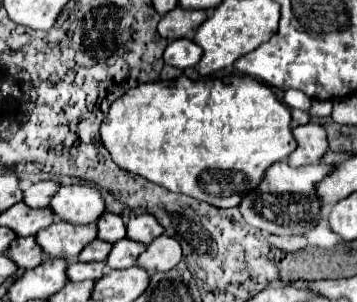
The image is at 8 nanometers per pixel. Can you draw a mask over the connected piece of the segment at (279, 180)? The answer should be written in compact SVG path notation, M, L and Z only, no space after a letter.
M274 163L266 171L262 183L242 199L238 209L242 211L246 223L264 233L282 237L304 235L308 229L316 227L322 221L322 201L318 201L318 191L314 189L314 185L318 185L318 181L322 181L322 177L330 173L330 169L334 169L334 165L316 163L292 169L288 163Z

